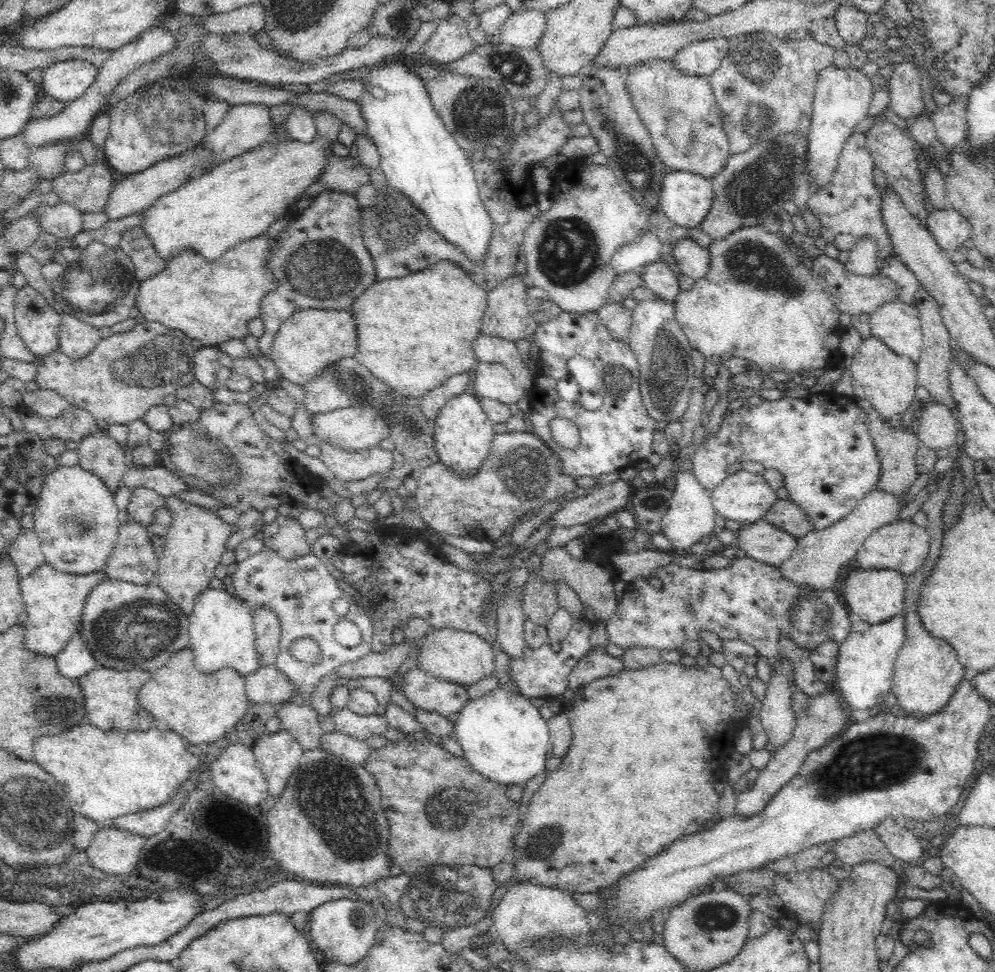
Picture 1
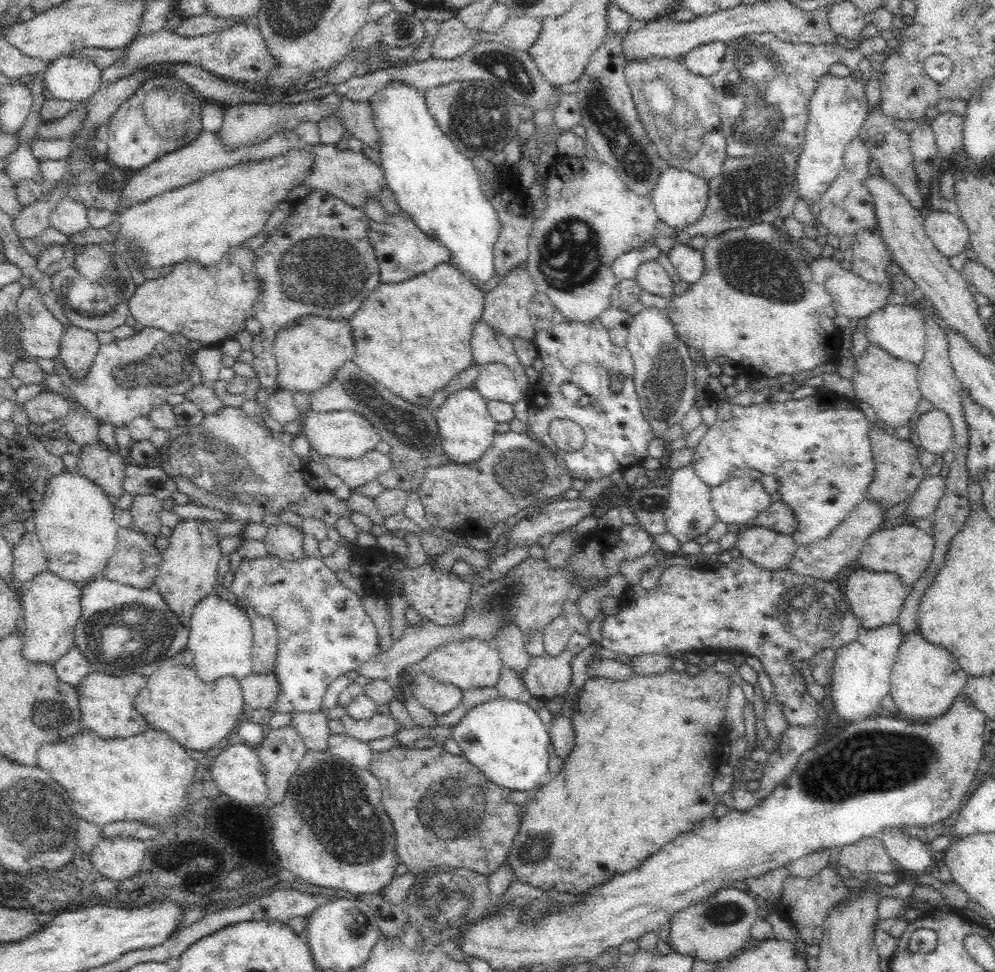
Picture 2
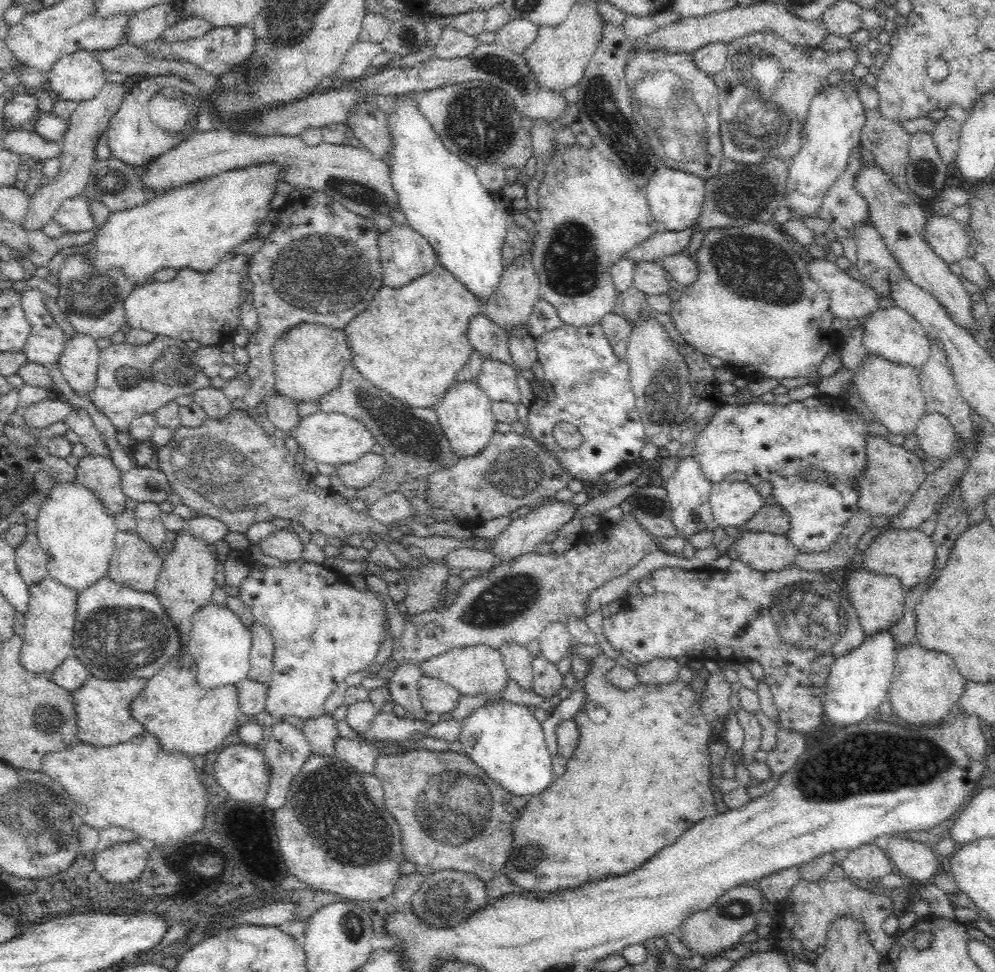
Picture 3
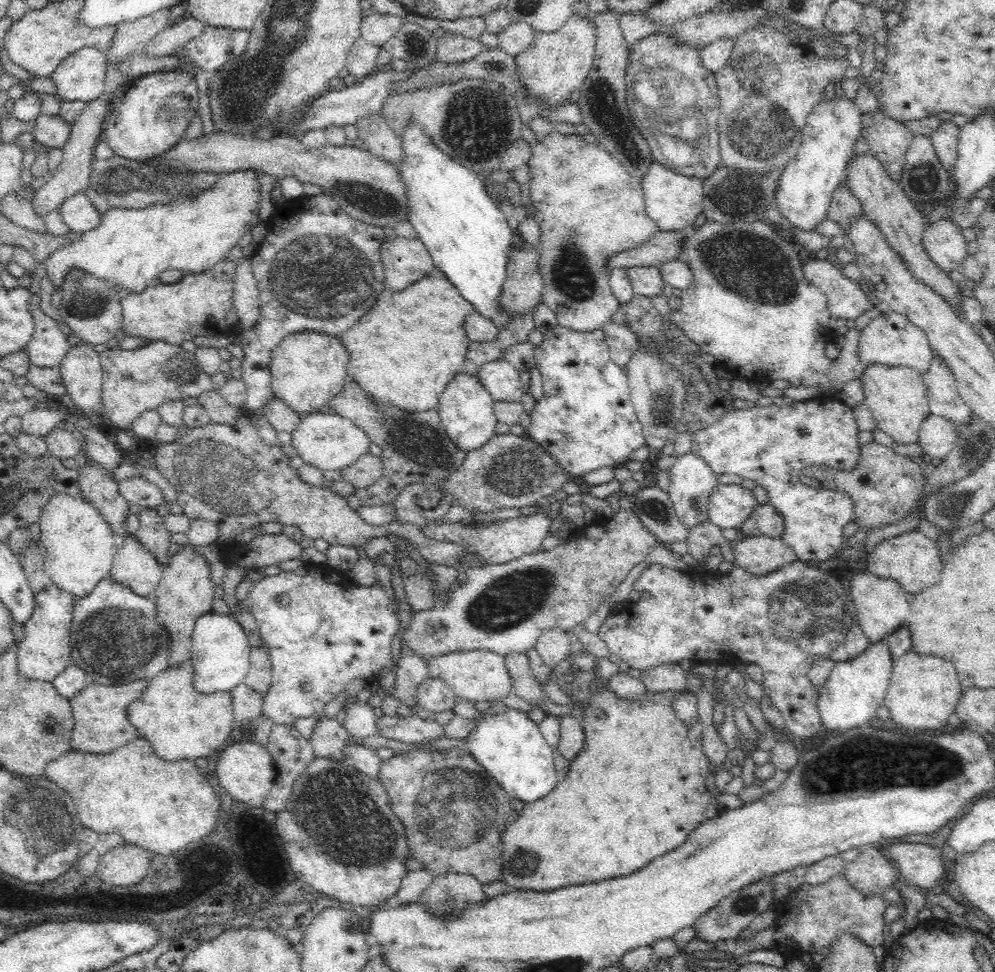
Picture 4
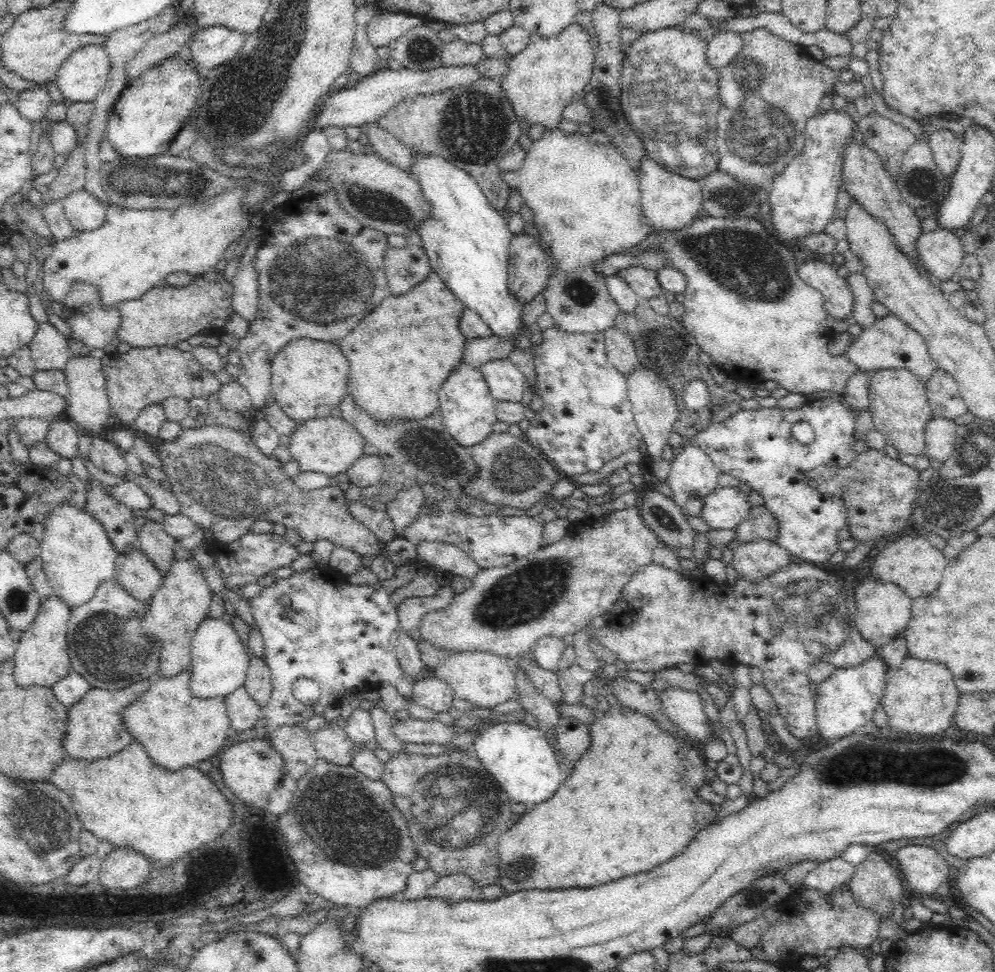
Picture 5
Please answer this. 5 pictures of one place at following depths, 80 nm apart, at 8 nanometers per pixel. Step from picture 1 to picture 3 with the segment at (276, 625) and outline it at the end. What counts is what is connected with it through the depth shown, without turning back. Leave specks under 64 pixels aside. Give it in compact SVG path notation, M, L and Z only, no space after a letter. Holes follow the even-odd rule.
M255 620L250 631L252 642L249 657L250 671L247 673L247 678L256 682L269 683L273 672L274 641L266 627Z

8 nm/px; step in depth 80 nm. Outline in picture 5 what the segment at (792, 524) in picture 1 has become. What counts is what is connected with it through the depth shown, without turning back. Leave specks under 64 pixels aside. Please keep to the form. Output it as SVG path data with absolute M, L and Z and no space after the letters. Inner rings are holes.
M756 505L749 510L746 520L736 526L735 532L735 540L739 543L761 539L777 541L778 534L780 534L780 524L764 505Z

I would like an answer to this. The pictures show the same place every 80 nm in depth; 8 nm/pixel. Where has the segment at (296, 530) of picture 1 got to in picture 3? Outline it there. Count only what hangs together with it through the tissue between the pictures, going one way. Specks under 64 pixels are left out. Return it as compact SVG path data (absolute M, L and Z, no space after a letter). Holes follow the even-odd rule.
M276 530L260 540L258 549L262 555L268 555L280 559L280 561L294 562L301 560L303 554L303 543L294 530Z

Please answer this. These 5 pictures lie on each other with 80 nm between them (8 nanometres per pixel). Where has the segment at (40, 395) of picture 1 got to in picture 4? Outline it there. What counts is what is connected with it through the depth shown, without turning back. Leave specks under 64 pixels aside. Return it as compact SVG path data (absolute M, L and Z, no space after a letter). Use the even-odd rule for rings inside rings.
M65 403L61 408L54 406L46 408L34 408L23 414L20 419L22 431L26 434L45 437L60 422L68 418L71 406Z

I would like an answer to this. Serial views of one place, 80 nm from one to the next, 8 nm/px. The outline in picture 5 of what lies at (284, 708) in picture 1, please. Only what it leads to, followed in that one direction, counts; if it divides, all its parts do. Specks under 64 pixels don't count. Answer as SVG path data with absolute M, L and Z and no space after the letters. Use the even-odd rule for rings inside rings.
M331 722L312 733L312 744L318 758L340 766L351 764L352 750L357 746L348 738L345 729Z

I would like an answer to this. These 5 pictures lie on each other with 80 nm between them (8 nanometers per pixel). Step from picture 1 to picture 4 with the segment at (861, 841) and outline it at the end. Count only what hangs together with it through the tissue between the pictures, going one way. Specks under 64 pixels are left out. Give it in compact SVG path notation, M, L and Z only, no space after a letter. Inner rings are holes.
M878 846L862 848L852 862L844 864L844 875L858 892L866 896L882 896L883 891L895 888L894 882L900 879L898 870L880 853Z

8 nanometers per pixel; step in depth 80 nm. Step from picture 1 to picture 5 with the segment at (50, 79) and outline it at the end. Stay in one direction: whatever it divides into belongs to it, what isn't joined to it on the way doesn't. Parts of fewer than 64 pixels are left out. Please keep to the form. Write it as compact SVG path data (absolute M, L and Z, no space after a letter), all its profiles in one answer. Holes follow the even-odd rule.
M89 44L63 62L55 81L66 103L93 102L105 89L110 68L103 46Z

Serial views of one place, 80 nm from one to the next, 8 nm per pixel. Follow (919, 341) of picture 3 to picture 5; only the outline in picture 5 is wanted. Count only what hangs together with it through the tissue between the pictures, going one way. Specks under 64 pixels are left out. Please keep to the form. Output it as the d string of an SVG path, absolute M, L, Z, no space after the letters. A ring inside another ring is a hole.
M892 314L878 318L873 326L863 329L850 343L845 354L860 371L904 368L913 372L923 383L928 382L928 378L937 368L929 355L924 337L902 322L901 318Z

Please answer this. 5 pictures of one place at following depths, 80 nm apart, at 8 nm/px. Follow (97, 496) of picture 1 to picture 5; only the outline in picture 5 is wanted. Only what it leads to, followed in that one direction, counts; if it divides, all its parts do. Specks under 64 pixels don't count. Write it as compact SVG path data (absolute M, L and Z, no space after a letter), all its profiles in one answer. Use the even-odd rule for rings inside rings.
M67 502L56 506L45 521L44 539L41 543L41 558L43 569L48 577L48 581L54 588L54 593L59 596L72 610L84 602L88 602L96 593L98 586L102 582L115 578L115 560L119 556L102 524L98 523L87 510L80 510L75 506L70 506Z

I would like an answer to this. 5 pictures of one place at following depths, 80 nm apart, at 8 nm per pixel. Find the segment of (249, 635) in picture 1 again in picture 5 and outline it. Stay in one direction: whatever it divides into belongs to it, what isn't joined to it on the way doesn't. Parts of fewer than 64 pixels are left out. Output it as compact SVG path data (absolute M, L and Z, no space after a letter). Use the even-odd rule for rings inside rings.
M209 619L200 622L191 642L192 696L196 698L223 698L243 686L249 670L248 649L240 641L232 625L223 619Z

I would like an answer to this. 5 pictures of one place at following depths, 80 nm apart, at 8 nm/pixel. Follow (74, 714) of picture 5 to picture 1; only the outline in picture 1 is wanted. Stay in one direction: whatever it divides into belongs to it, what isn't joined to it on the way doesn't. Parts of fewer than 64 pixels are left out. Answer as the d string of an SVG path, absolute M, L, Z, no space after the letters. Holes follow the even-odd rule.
M98 666L88 674L80 676L79 685L84 695L86 721L100 730L148 730L159 723L137 702L139 690L152 678L152 671L114 670L106 666Z

